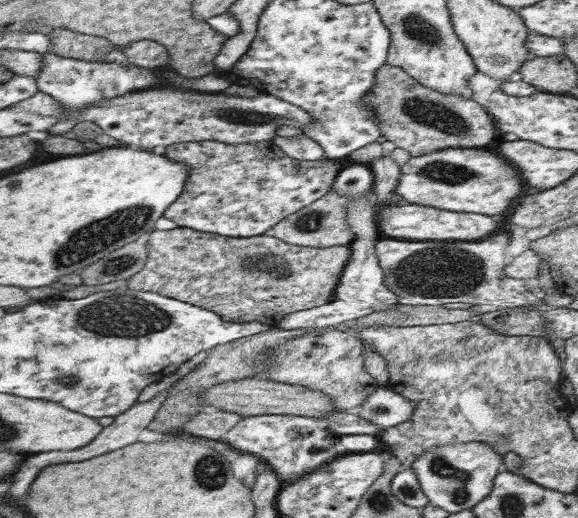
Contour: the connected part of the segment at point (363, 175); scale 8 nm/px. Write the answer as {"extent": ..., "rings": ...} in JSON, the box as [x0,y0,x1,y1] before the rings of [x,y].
{"extent":[275,163,398,330],"rings":[[[352,163],[350,166],[340,169],[331,187],[335,192],[350,198],[347,206],[347,221],[351,225],[351,230],[355,232],[355,236],[352,242],[347,245],[352,249],[352,256],[343,270],[340,284],[336,287],[337,294],[332,301],[322,304],[321,307],[285,315],[279,323],[275,324],[276,328],[295,330],[296,328],[332,326],[355,320],[355,318],[371,314],[372,312],[384,311],[398,304],[397,297],[386,286],[383,286],[382,270],[378,265],[375,254],[374,244],[382,236],[379,236],[373,223],[376,211],[375,204],[371,198],[373,185],[374,176],[372,170],[365,163]]]}

